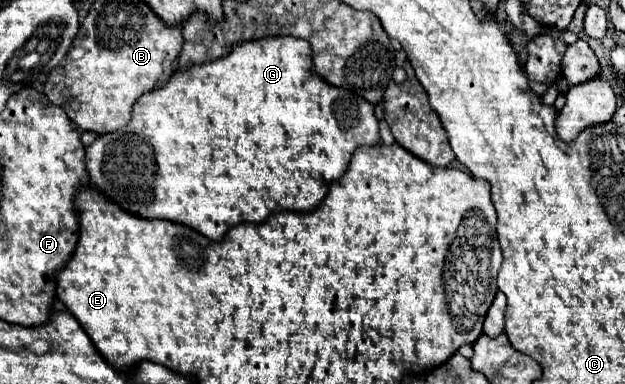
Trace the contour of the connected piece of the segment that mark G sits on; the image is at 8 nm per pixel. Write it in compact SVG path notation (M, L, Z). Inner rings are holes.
M275 36L275 38L261 38L253 42L241 42L231 50L229 56L203 66L193 66L187 72L175 72L171 82L163 88L155 88L149 94L143 94L133 106L131 122L121 128L119 132L101 134L91 146L85 150L85 162L91 176L91 184L95 190L103 190L111 202L119 202L123 210L129 214L139 214L141 218L163 218L169 222L183 222L183 226L191 226L199 234L209 240L223 240L227 230L241 222L263 222L273 212L311 212L315 210L323 198L327 196L329 184L339 180L345 174L353 152L359 146L377 146L379 144L379 122L373 114L373 104L365 98L335 88L323 78L315 78L311 74L311 46L305 40L293 36Z

